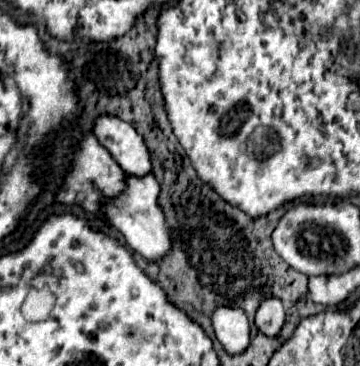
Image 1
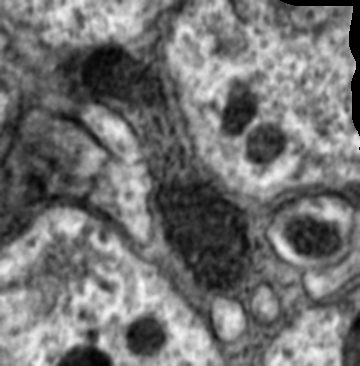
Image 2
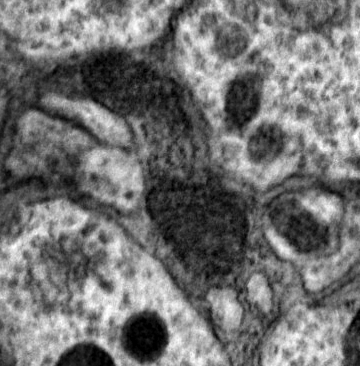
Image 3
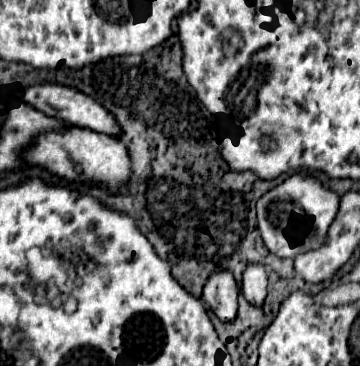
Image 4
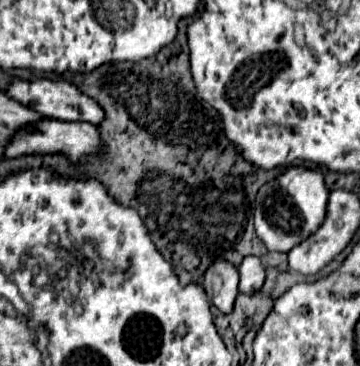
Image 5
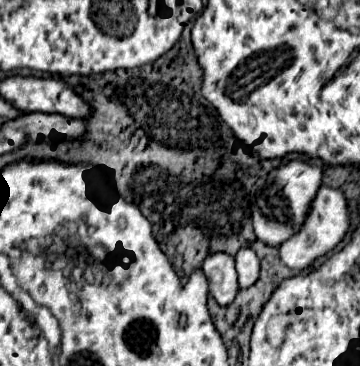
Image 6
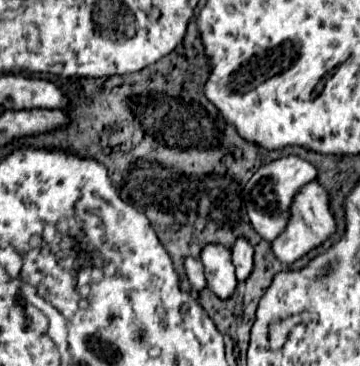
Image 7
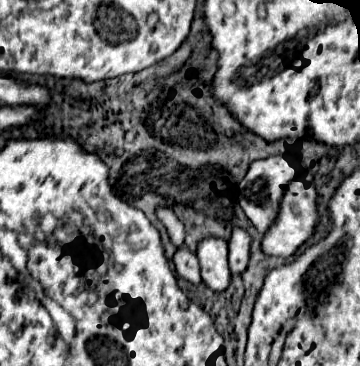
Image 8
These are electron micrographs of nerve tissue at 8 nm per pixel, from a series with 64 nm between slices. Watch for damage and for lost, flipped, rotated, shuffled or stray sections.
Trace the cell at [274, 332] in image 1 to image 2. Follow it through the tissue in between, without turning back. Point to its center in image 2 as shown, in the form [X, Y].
[265, 301]

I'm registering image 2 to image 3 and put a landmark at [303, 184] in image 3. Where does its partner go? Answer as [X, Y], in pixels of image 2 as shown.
[303, 184]

